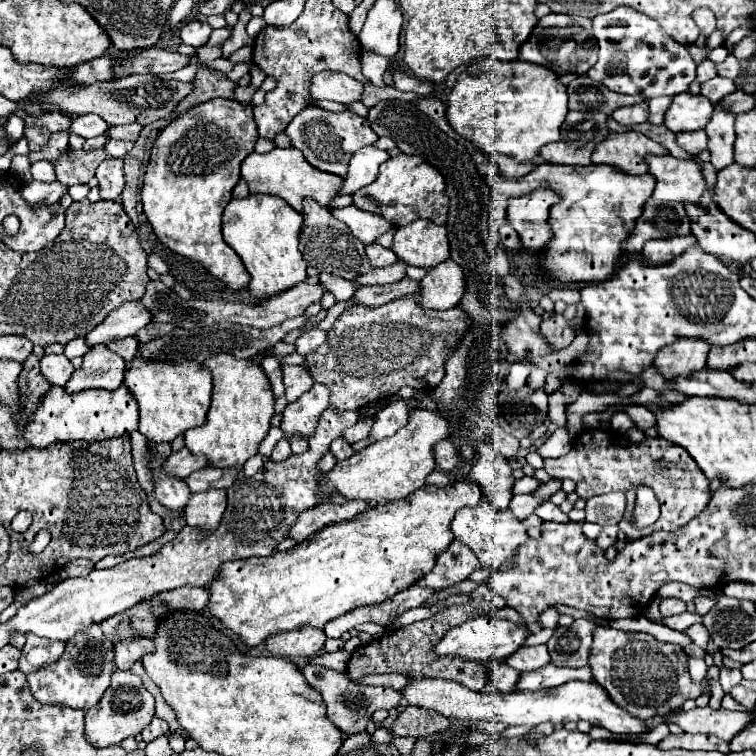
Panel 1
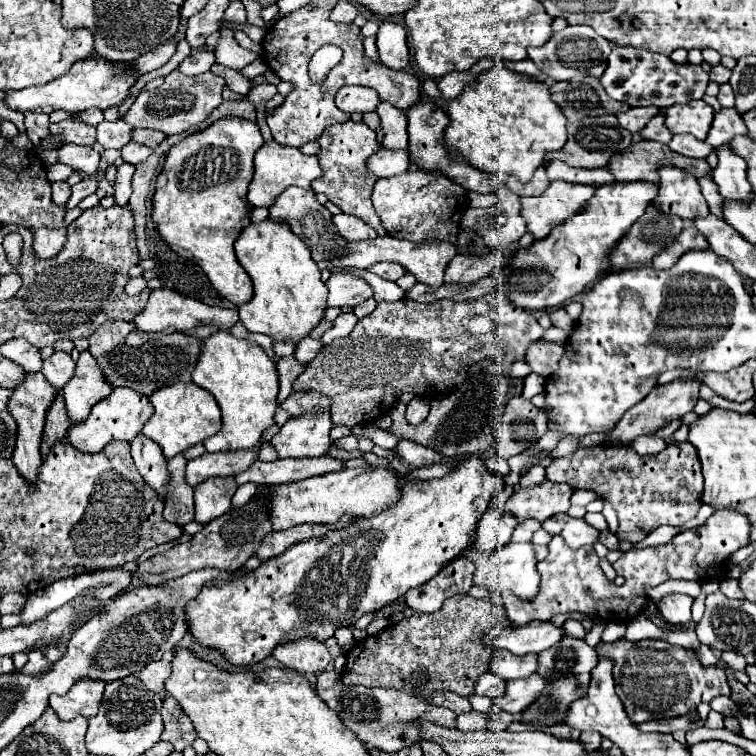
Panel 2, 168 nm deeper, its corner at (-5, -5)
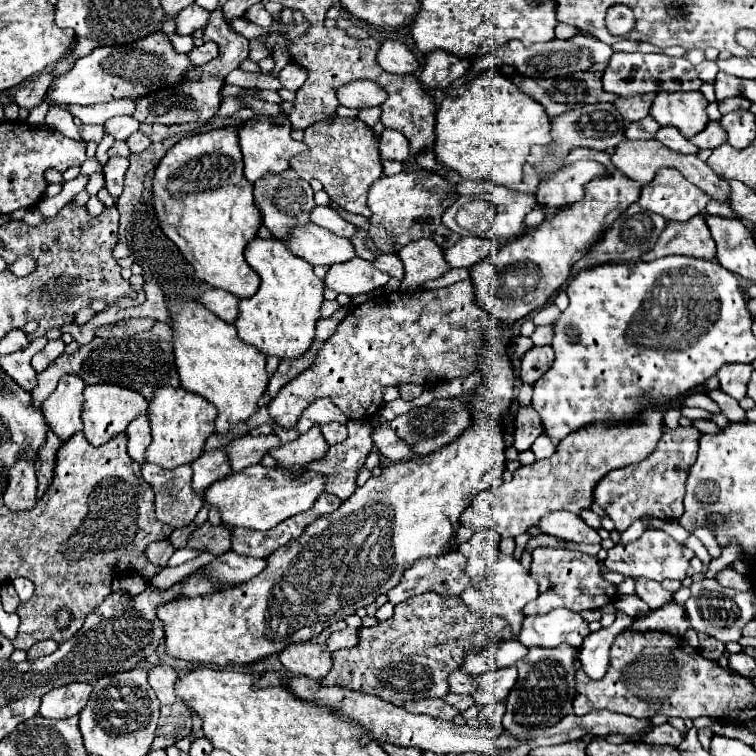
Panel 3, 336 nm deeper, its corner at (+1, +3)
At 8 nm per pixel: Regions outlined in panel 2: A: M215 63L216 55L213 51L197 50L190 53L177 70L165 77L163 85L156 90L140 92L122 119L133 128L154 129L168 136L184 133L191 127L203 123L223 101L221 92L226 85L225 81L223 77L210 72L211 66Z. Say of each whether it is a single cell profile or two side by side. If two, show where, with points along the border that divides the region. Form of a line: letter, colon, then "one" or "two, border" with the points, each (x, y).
A: two, border (177, 70), (188, 75), (209, 72)

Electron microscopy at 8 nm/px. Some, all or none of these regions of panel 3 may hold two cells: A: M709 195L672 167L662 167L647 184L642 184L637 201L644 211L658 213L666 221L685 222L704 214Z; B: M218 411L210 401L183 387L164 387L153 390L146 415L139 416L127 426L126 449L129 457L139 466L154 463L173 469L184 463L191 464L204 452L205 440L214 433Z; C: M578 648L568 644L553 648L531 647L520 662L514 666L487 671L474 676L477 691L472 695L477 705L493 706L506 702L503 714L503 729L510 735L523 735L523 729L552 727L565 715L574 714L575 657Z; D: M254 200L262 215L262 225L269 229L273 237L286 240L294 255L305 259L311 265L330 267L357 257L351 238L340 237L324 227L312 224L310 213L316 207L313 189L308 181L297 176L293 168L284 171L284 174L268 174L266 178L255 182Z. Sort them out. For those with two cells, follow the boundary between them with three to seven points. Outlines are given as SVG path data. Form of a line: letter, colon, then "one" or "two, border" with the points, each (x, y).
A: one
B: two, border (147, 415), (151, 435), (151, 440), (144, 452), (144, 457), (147, 461)
C: two, border (514, 665), (517, 678), (506, 699)
D: two, border (311, 224), (298, 226), (285, 239)

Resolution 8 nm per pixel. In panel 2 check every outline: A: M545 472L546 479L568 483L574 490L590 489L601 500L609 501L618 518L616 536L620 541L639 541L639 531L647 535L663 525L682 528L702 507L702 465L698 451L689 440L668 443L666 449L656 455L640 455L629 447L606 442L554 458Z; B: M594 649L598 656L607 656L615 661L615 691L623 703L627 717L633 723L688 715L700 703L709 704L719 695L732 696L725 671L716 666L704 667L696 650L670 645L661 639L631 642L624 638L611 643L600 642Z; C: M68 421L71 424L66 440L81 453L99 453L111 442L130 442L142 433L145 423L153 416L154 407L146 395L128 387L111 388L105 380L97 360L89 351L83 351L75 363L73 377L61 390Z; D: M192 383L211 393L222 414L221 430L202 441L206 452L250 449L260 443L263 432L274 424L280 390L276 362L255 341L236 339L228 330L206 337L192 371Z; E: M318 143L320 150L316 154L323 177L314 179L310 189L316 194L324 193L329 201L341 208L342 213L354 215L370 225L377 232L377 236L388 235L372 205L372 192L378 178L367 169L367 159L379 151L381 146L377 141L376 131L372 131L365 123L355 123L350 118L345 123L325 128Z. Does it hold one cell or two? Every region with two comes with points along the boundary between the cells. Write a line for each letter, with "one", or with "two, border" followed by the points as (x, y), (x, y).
A: one
B: one
C: two, border (112, 388), (106, 397), (102, 398), (89, 411), (85, 419), (72, 424)
D: one
E: one

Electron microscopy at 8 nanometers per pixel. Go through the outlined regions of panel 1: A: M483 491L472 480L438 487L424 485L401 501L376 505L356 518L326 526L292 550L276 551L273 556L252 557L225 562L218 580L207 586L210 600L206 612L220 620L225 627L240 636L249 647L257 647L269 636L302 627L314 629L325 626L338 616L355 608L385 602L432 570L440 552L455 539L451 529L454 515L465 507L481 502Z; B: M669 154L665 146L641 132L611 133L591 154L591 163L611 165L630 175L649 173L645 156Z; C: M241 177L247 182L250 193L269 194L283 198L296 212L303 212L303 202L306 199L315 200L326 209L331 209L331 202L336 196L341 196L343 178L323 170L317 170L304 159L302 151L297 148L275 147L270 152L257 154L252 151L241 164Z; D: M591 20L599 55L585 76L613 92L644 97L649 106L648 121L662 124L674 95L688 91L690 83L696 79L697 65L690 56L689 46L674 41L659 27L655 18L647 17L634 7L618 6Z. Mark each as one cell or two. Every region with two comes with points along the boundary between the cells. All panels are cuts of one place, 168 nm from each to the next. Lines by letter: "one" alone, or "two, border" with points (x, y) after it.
A: one
B: one
C: one
D: two, border (673, 95), (661, 94), (649, 97), (646, 100)

